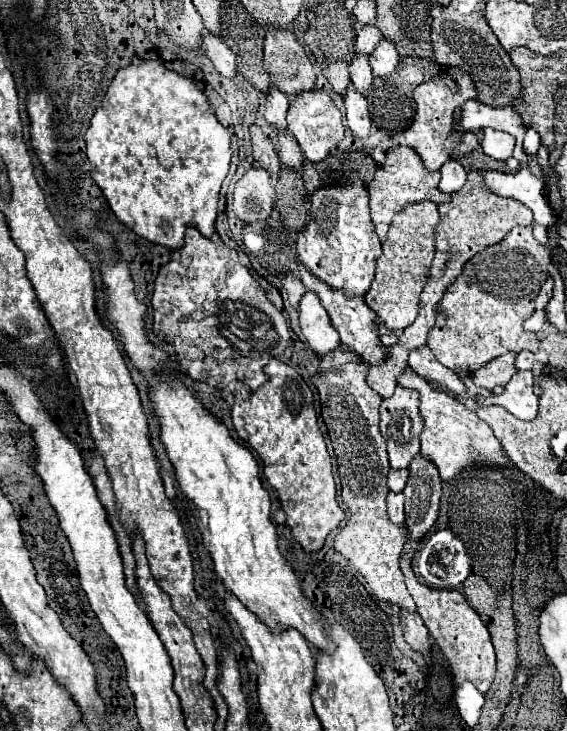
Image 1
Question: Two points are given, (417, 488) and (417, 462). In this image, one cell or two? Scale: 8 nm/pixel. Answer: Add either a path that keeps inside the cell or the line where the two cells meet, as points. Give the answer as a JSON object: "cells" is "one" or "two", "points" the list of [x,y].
{"cells":"one","points":[[415,479]]}

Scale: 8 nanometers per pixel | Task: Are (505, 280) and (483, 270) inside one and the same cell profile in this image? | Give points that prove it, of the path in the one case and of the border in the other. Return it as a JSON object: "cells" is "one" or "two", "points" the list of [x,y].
{"cells":"one","points":[[495,272]]}

